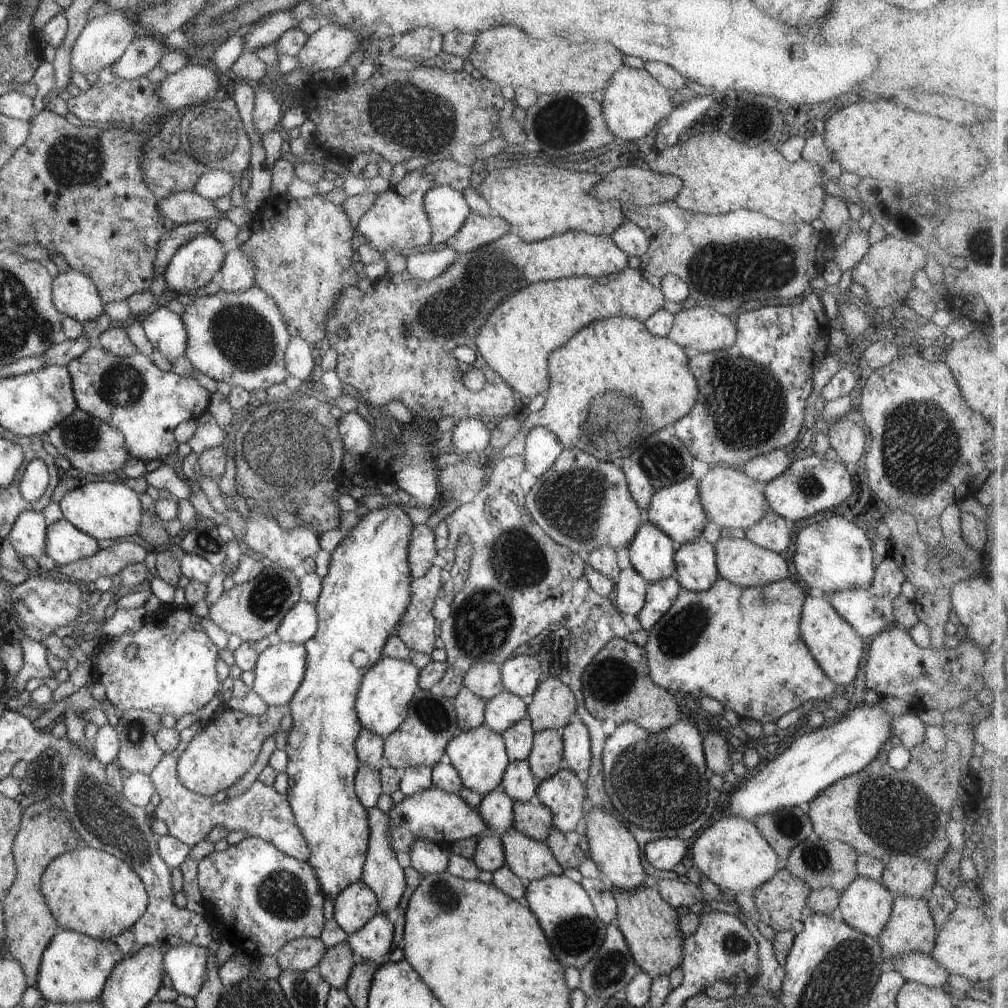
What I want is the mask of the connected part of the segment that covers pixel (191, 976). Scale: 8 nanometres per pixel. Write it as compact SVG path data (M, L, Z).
M178 944L165 952L162 962L166 982L178 995L194 999L206 979L208 950L190 944Z

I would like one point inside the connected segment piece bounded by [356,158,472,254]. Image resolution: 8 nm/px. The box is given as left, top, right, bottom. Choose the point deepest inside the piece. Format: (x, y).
(397, 221)

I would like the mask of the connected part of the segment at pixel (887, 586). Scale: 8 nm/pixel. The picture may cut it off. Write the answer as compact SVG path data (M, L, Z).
M888 555L882 562L877 563L870 588L832 592L832 594L825 594L824 596L836 612L840 614L840 617L858 632L860 638L878 636L884 630L897 625L896 618L894 618L894 598L902 596L901 587L905 581L906 578L902 570L898 567L894 558Z

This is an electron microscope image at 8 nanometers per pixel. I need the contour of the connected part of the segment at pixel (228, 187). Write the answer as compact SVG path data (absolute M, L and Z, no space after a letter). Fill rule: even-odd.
M208 167L198 178L193 192L214 202L228 200L235 185L234 179L232 172Z

